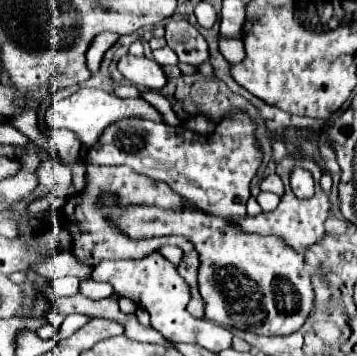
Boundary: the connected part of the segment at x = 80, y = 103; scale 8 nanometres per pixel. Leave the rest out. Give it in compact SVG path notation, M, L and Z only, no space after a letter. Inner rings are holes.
M82 88L76 94L72 94L70 98L58 100L52 104L50 112L48 112L48 126L50 128L68 128L74 130L78 134L78 138L86 144L92 146L96 144L100 132L104 130L104 126L116 122L116 120L124 120L124 116L144 116L146 120L156 120L156 122L164 122L162 116L142 98L130 98L130 100L122 100L116 98L114 94L102 92L102 90L94 90L94 88Z

